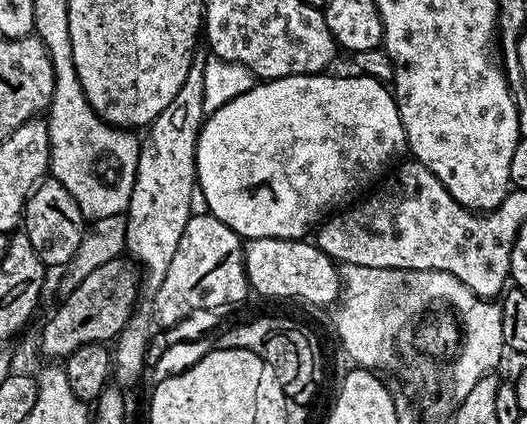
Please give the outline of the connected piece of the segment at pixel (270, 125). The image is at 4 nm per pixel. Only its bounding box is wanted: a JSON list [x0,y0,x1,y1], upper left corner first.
[196,74,408,241]

